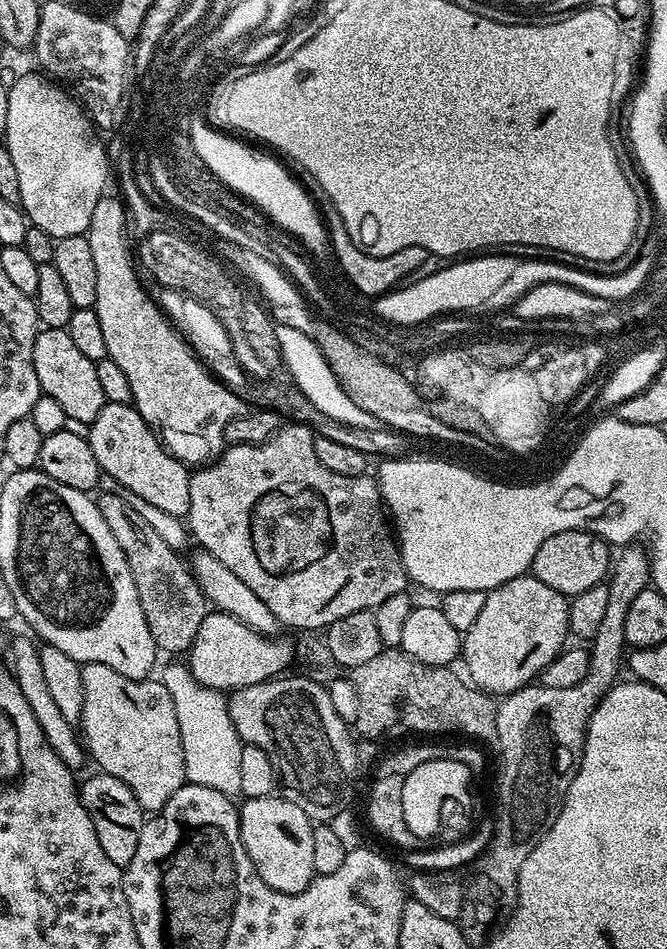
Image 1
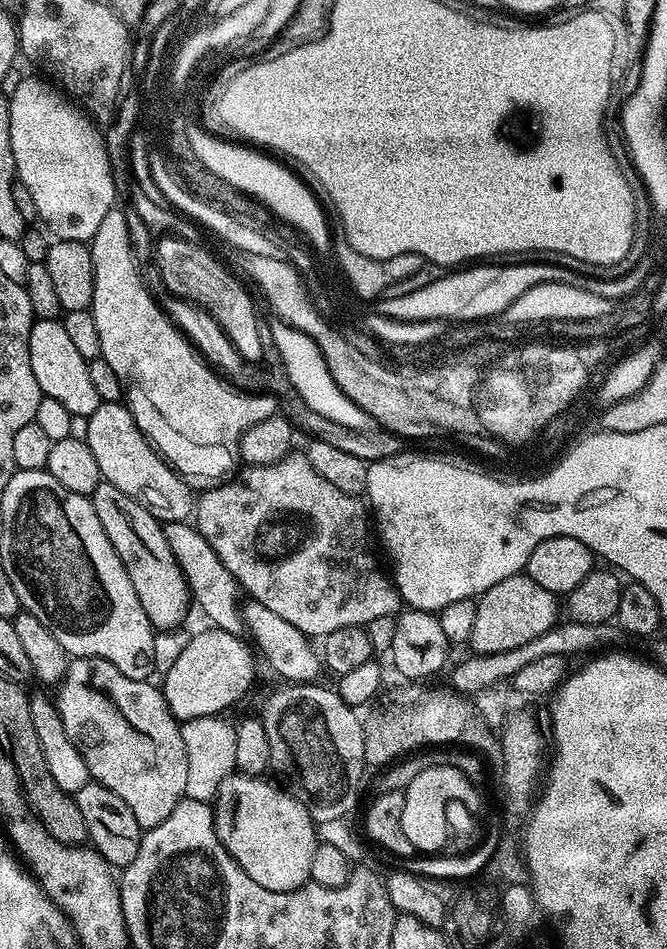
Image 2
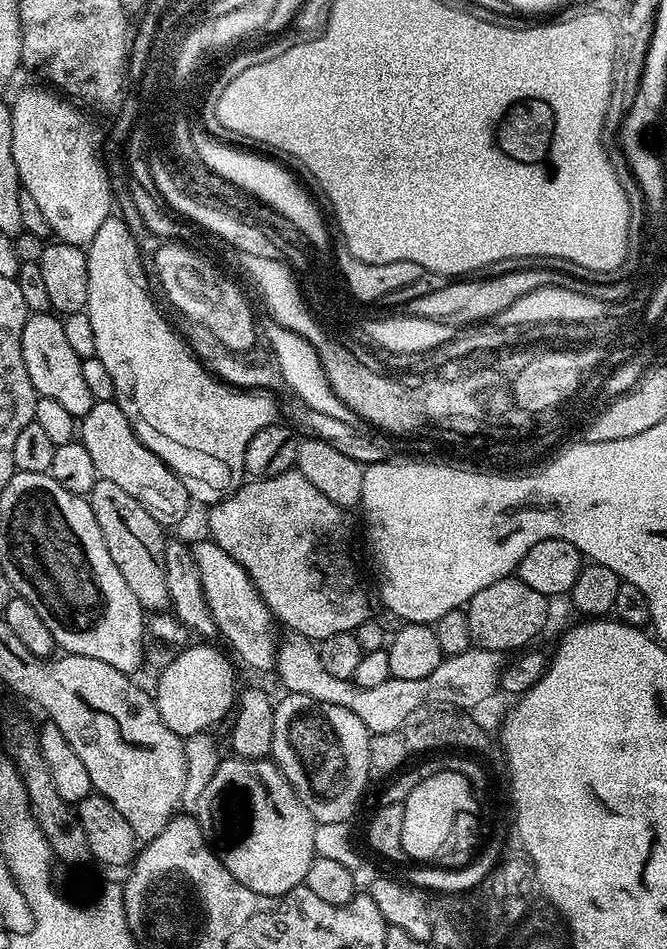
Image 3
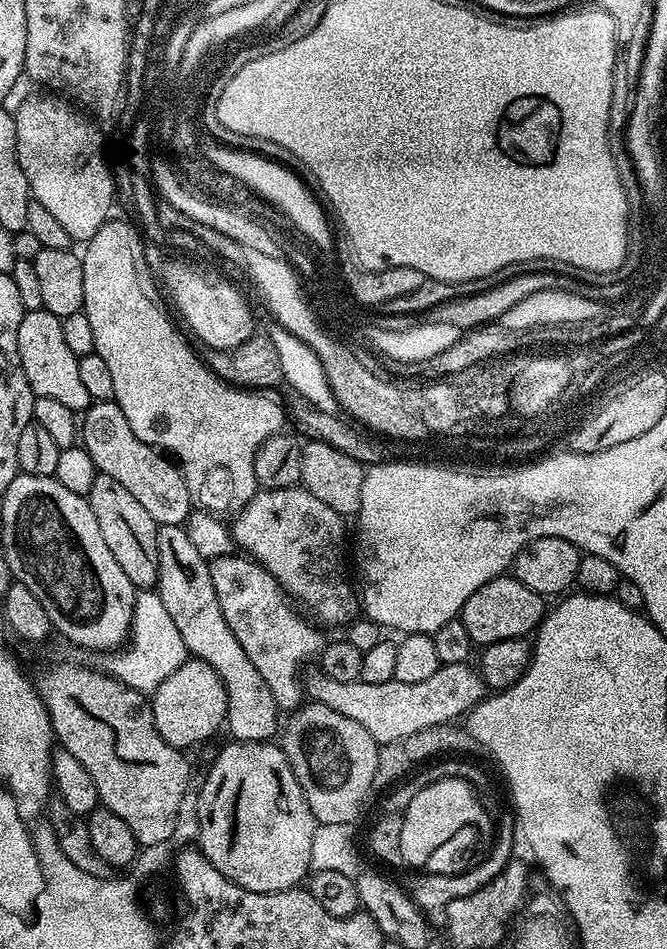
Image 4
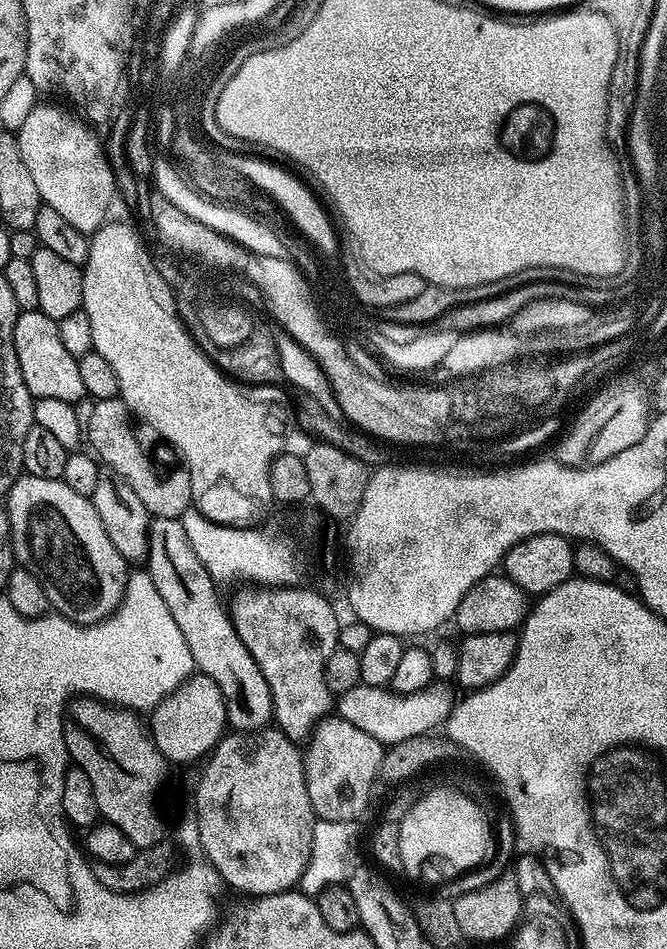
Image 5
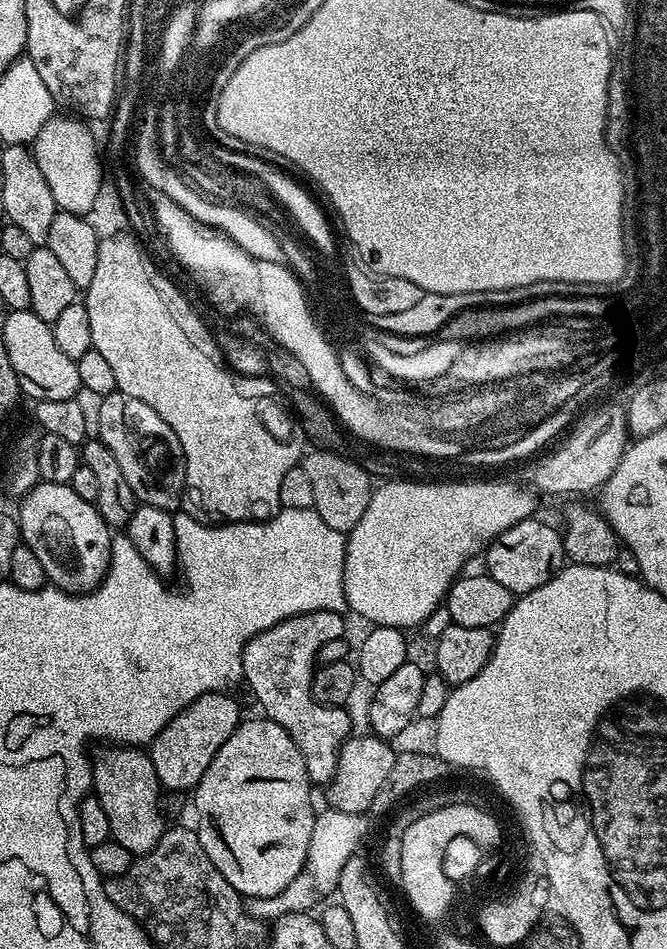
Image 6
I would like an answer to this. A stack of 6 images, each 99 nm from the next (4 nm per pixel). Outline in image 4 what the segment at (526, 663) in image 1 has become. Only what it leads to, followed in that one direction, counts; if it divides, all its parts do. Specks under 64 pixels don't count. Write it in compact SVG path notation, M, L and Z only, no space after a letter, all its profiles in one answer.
M505 574L495 576L490 582L478 586L478 590L474 590L470 598L466 598L462 619L473 645L483 646L519 636L531 637L540 627L545 615L545 597L530 590L530 586L522 586L515 575Z

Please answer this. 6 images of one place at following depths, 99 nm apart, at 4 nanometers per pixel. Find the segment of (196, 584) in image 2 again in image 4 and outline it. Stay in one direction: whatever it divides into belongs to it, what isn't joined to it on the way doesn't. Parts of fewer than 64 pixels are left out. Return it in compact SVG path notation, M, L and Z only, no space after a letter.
M229 554L215 557L210 564L210 578L214 582L214 594L218 594L218 606L222 606L222 618L226 618L226 626L234 630L234 638L238 638L242 650L246 650L250 662L254 662L258 674L262 674L262 679L266 681L266 686L270 686L270 694L274 694L277 708L299 708L306 696L302 676L299 676L300 667L307 660L315 661L319 657L320 649L326 643L325 637L320 637L321 629L307 615L299 616L296 613L297 605L289 599L280 583L266 571L263 564L256 563L247 555Z

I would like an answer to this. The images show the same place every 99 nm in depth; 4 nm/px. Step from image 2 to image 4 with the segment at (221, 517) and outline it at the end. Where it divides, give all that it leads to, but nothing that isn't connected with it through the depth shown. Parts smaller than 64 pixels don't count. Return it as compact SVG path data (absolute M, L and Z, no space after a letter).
M297 486L257 491L256 497L235 513L233 520L236 521L231 521L230 531L235 547L263 564L285 593L293 601L304 603L321 625L344 626L357 619L358 592L344 577L345 517L314 498L307 488Z

